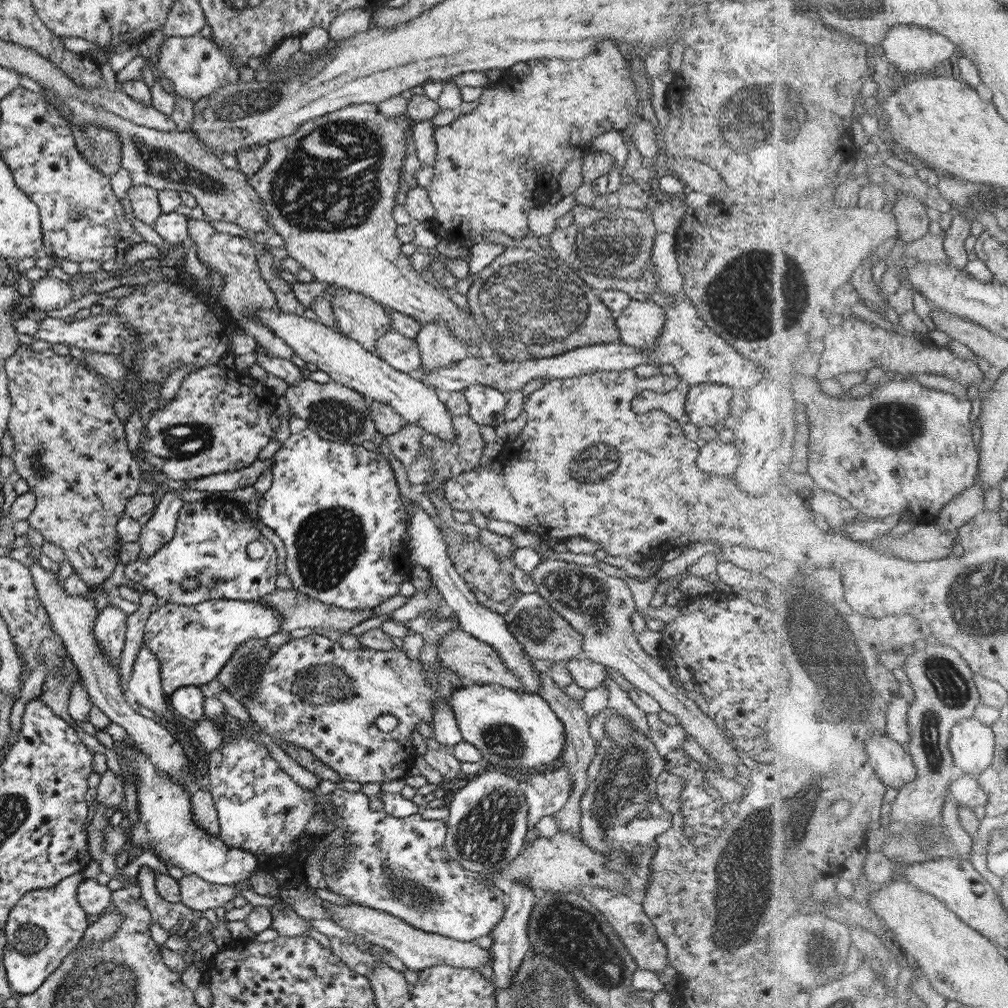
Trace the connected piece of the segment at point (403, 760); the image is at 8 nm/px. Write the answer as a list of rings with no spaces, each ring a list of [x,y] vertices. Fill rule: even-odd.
[[[314,633],[297,639],[289,639],[289,641],[286,641],[281,646],[275,648],[272,655],[267,659],[267,663],[265,663],[263,669],[259,671],[256,686],[251,688],[252,692],[250,692],[248,696],[240,698],[242,706],[247,709],[251,720],[254,722],[254,728],[252,728],[252,730],[246,730],[244,726],[240,726],[234,719],[232,719],[232,725],[239,727],[249,738],[251,731],[261,731],[273,740],[284,740],[289,744],[306,748],[316,759],[319,759],[323,764],[326,764],[331,768],[331,770],[334,770],[341,780],[359,782],[361,785],[367,784],[368,782],[382,783],[390,781],[394,778],[402,777],[404,772],[412,767],[413,751],[409,745],[408,739],[410,732],[416,730],[420,722],[428,722],[428,725],[430,726],[430,718],[434,702],[437,699],[441,699],[442,701],[445,701],[448,706],[448,698],[451,691],[463,686],[463,684],[467,684],[464,681],[461,681],[455,673],[451,673],[449,669],[445,669],[445,667],[441,665],[441,662],[439,662],[439,665],[433,669],[435,676],[437,676],[437,683],[434,684],[434,686],[425,685],[425,674],[419,676],[420,673],[418,673],[418,671],[421,671],[421,662],[418,662],[418,658],[409,661],[409,659],[406,658],[405,653],[402,651],[402,647],[394,646],[391,650],[371,650],[370,648],[360,646],[359,650],[349,650],[344,649],[337,641],[331,641],[322,635]],[[382,714],[391,714],[391,716],[395,716],[395,718],[399,720],[397,726],[389,732],[379,731],[379,729],[375,727],[375,718]]]

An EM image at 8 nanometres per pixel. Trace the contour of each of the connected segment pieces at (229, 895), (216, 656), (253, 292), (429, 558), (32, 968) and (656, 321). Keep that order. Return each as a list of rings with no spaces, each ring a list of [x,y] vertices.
[[[185,874],[178,881],[180,903],[195,911],[223,906],[238,894],[234,885],[211,884],[193,874]]]
[[[217,599],[192,606],[167,603],[149,614],[142,640],[159,662],[160,687],[169,695],[177,688],[209,682],[245,639],[265,639],[280,632],[279,625],[280,614],[257,601]]]
[[[186,217],[186,231],[195,245],[198,261],[206,264],[210,271],[222,276],[222,289],[220,290],[220,305],[225,308],[230,318],[237,323],[239,330],[253,337],[257,346],[266,348],[273,356],[290,359],[294,352],[281,340],[275,337],[271,331],[261,327],[252,314],[257,309],[278,310],[275,305],[273,293],[261,276],[255,263],[255,252],[251,241],[246,237],[232,236],[215,231],[209,224],[208,218],[196,220]]]
[[[410,502],[409,526],[406,528],[409,542],[404,546],[408,564],[421,565],[429,573],[432,584],[437,587],[437,592],[443,596],[444,608],[456,614],[457,627],[471,634],[473,638],[492,646],[499,653],[505,668],[519,678],[525,692],[538,695],[540,683],[537,674],[539,672],[532,668],[532,662],[529,661],[530,656],[524,653],[522,646],[512,637],[502,615],[483,608],[473,598],[469,584],[459,578],[453,570],[453,564],[445,552],[445,542],[443,542],[443,538],[441,538],[439,530],[435,528],[430,516],[416,502]]]
[[[82,872],[73,873],[57,882],[52,887],[35,889],[25,892],[23,896],[10,908],[8,912],[4,933],[6,941],[2,952],[3,966],[6,972],[6,979],[13,992],[21,995],[36,992],[37,988],[44,983],[44,980],[55,970],[64,956],[69,954],[80,942],[84,930],[89,925],[91,919],[82,911],[77,902],[76,890],[81,881],[85,880]]]
[[[632,300],[623,310],[613,312],[614,325],[620,336],[619,342],[637,349],[650,352],[665,324],[665,309],[651,300]]]

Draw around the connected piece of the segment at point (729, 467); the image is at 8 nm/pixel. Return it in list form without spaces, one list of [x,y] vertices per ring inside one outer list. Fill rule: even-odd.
[[[719,440],[706,442],[698,451],[696,458],[697,468],[705,475],[727,476],[734,471],[738,461],[739,451],[731,443],[722,443]]]

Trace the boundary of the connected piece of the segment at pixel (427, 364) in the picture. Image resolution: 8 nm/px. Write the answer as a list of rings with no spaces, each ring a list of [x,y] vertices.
[[[444,320],[423,322],[414,339],[423,370],[437,370],[459,362],[469,355],[466,346],[457,341]]]

